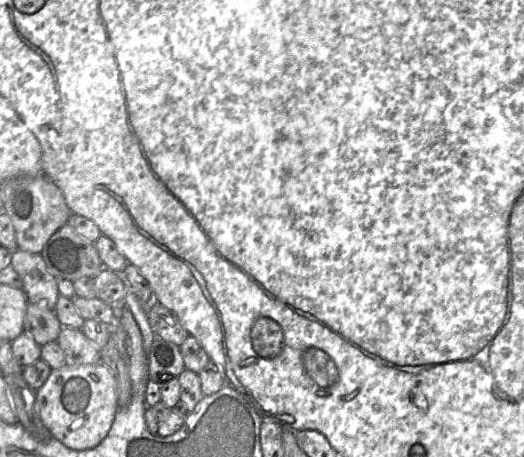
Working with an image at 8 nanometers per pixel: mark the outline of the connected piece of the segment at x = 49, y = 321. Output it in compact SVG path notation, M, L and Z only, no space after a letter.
M30 302L26 307L23 326L24 332L39 346L56 341L62 327L54 310L47 309L43 304Z

